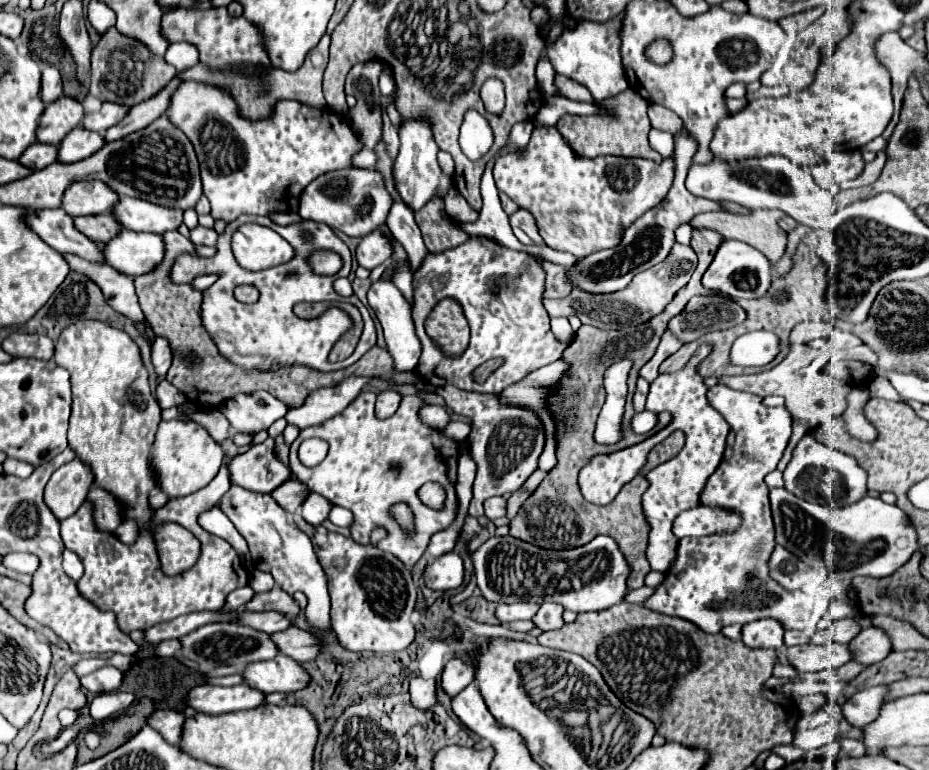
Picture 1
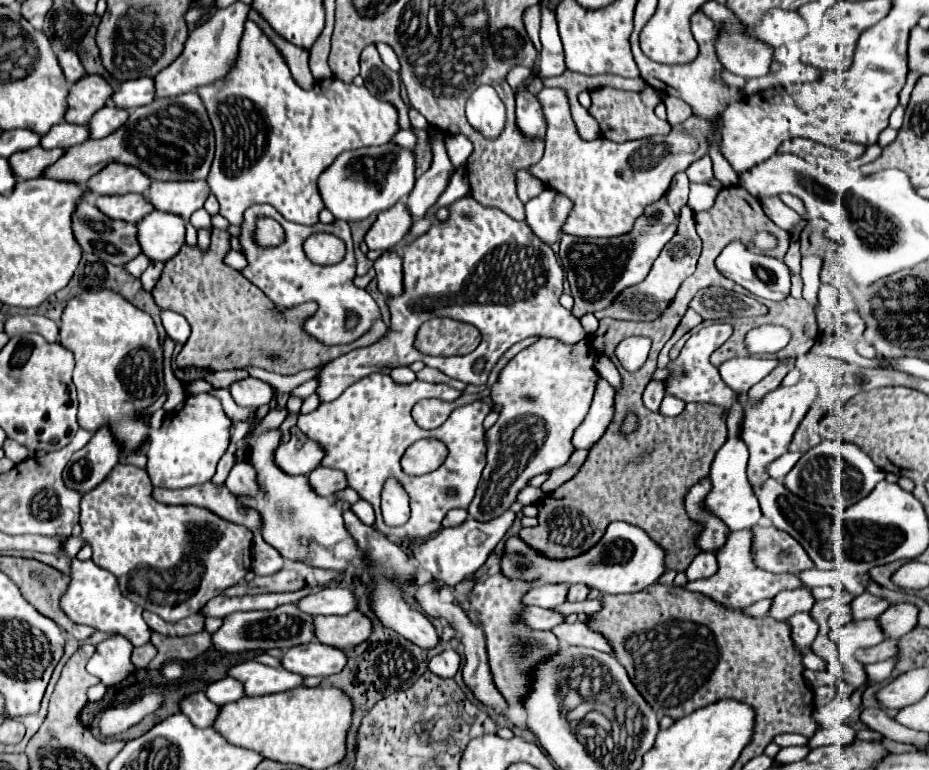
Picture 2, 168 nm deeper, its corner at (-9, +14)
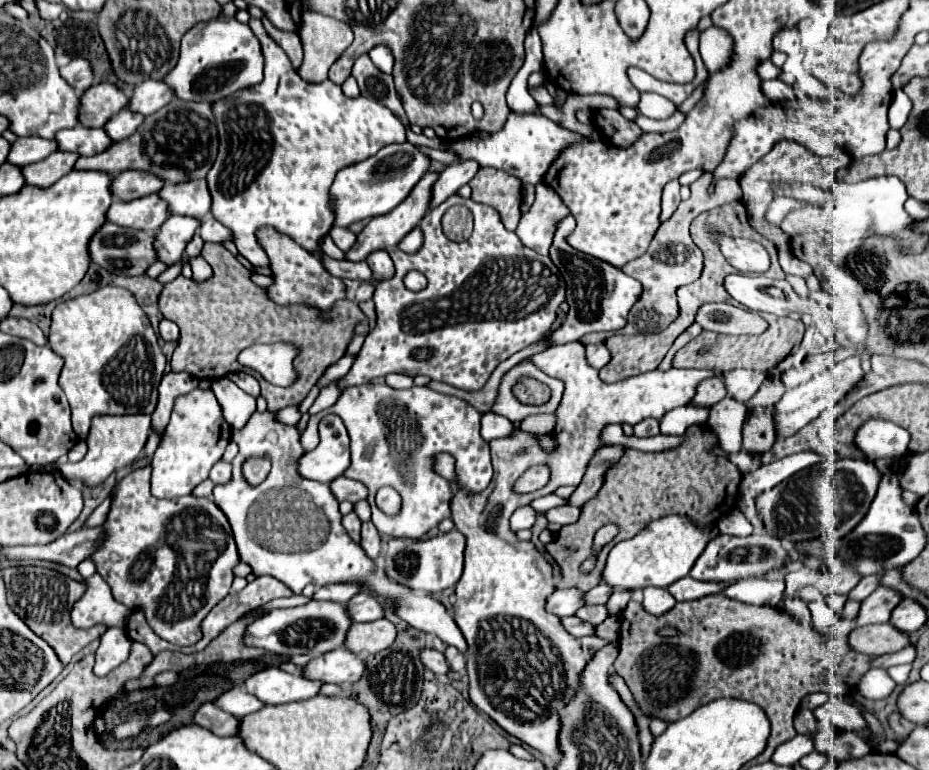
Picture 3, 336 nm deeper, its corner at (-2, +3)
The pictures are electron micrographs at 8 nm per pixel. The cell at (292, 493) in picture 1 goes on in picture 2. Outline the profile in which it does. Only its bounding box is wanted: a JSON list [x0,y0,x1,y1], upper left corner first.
[310,466,348,498]

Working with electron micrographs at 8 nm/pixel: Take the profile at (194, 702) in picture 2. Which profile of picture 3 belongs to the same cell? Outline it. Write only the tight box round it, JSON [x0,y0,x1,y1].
[193,703,239,737]

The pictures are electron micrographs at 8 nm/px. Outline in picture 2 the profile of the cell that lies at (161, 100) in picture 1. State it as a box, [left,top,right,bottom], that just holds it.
[154,2,250,98]

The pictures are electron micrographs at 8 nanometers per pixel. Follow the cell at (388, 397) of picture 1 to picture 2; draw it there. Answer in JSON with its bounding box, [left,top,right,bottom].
[390,368,416,384]

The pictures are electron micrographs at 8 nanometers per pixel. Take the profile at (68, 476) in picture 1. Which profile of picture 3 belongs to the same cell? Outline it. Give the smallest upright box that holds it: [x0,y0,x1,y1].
[57,415,151,487]

